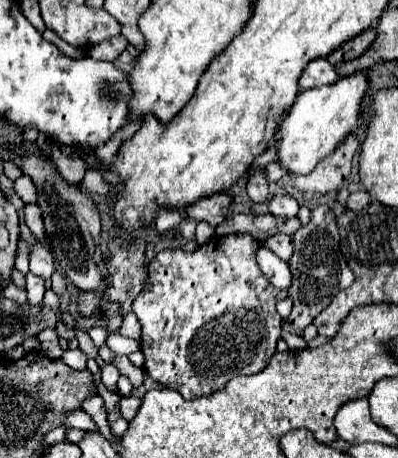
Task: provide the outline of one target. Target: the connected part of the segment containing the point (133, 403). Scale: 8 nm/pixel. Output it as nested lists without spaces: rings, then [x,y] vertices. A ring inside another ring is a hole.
[[[131,395],[131,397],[121,397],[119,405],[121,405],[121,415],[123,415],[127,421],[131,421],[131,419],[135,417],[135,413],[137,413],[139,405],[141,405],[141,399],[139,399],[137,395]]]

